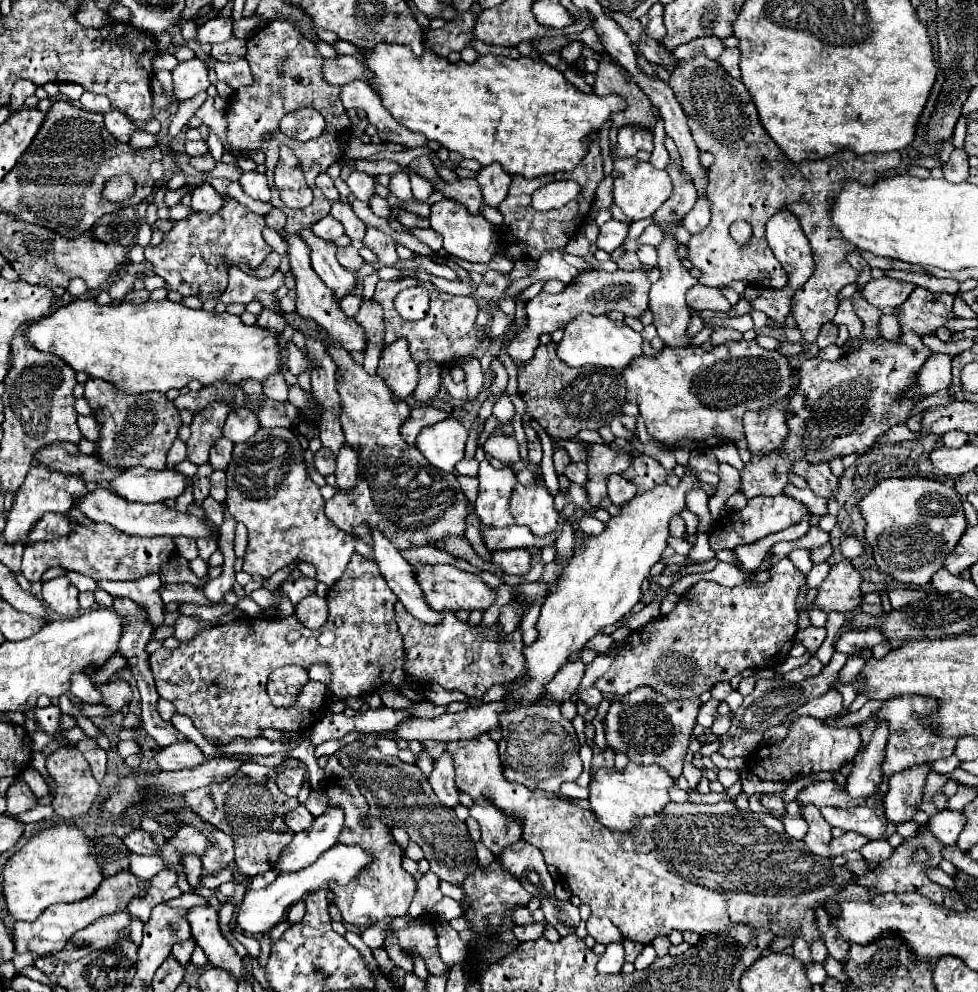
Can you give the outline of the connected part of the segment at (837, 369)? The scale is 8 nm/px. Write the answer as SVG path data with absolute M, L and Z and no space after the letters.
M916 287L914 293L900 305L900 315L898 315L902 321L900 343L890 343L888 339L880 337L880 339L866 341L858 353L844 353L838 361L824 361L820 357L804 361L804 365L800 367L800 377L802 377L800 389L794 393L788 407L790 433L784 441L784 447L778 453L770 453L766 457L764 455L752 457L752 461L740 471L740 477L742 477L740 491L748 499L756 495L780 495L784 487L788 485L788 473L794 461L808 459L812 463L820 463L820 461L830 461L836 455L844 457L850 453L864 453L872 449L878 435L882 435L892 425L906 421L912 405L916 403L908 399L900 399L900 391L912 385L912 381L916 379L916 369L920 369L920 365L924 365L924 361L932 355L932 351L922 343L920 337L924 333L934 333L946 321L956 319L956 315L952 313L952 303L954 303L954 297L948 293L932 293L928 289Z

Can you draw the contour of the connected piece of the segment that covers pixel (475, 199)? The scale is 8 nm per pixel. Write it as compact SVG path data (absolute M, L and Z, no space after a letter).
M472 177L456 179L454 183L442 181L440 185L434 185L434 189L438 193L442 193L444 197L450 197L450 199L460 201L462 205L468 205L470 213L480 213L484 199L482 199L482 193L480 193L480 185Z

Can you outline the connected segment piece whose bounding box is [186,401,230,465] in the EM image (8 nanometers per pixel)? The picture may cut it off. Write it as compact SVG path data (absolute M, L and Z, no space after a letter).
M216 401L192 417L190 439L186 443L188 461L196 465L208 463L208 451L216 443L216 439L222 435L222 427L224 427L228 413L230 413L230 405Z

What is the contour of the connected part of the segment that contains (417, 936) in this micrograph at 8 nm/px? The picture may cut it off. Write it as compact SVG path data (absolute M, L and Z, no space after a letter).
M414 919L410 921L410 927L398 933L400 947L406 953L418 953L424 957L428 971L432 975L440 975L446 971L440 955L438 955L438 937L432 925L416 925Z

